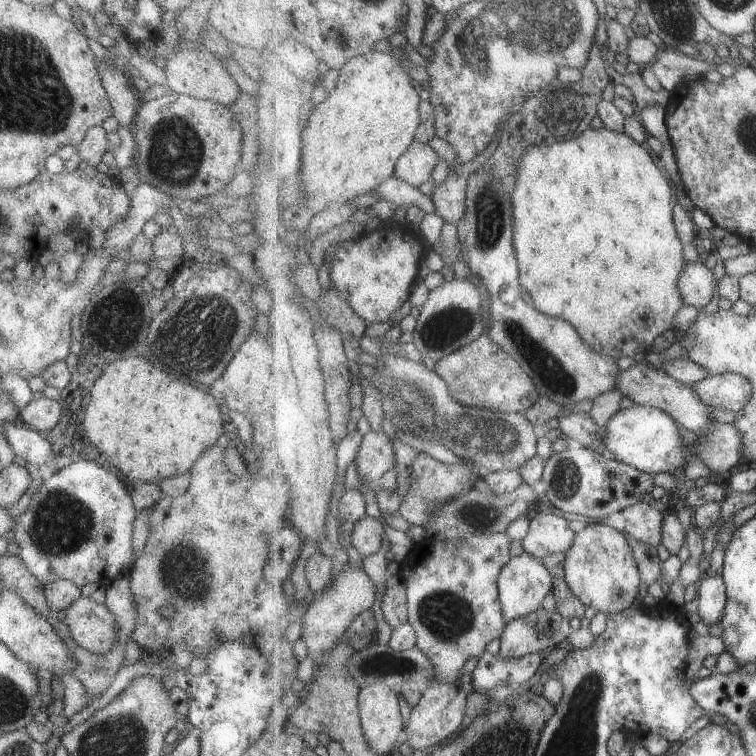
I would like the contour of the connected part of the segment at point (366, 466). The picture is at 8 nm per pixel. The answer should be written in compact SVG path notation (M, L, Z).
M386 432L366 434L357 456L359 475L366 483L380 483L386 472L397 466L396 450Z

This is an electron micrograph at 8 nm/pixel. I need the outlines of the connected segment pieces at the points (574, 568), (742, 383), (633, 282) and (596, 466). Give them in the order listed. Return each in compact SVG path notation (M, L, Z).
M603 522L589 524L577 534L574 547L567 552L567 580L587 607L606 616L625 612L635 606L644 584L635 546L626 533Z
M720 373L694 385L705 403L724 411L737 414L752 401L754 388L752 380L739 373Z
M602 126L598 130L591 128L575 140L558 142L556 146L540 146L528 150L522 170L518 170L515 178L515 188L512 194L512 200L514 200L514 246L518 252L518 262L522 266L521 284L524 284L526 290L534 296L536 302L533 304L536 309L550 317L556 316L556 318L570 320L586 343L604 356L618 359L644 354L650 357L656 338L668 333L668 330L676 330L676 316L687 305L684 294L680 290L680 282L682 274L688 266L685 245L676 222L674 222L676 206L674 204L674 188L672 188L671 180L666 178L666 174L656 164L656 158L652 152L625 132L609 130L606 126Z
M581 445L557 453L546 462L542 480L542 488L554 507L596 520L608 518L639 504L642 496L651 493L654 487L654 476L649 473Z

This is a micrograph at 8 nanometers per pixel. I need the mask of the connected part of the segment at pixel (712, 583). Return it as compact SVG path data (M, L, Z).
M724 572L722 574L707 574L701 580L701 590L698 597L699 613L702 616L701 627L721 624L727 608L727 585Z

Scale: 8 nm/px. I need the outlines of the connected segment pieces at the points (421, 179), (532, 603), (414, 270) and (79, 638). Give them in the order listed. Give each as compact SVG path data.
M416 140L408 153L400 158L395 175L413 186L420 187L433 179L434 170L440 160L440 154L430 144Z
M527 552L513 557L510 563L502 570L499 579L501 602L506 614L507 622L513 622L523 615L537 612L544 604L550 590L554 589L554 580L547 564L542 559Z
M384 220L382 226L373 233L365 233L358 241L339 243L328 248L328 262L331 264L331 279L339 292L346 295L354 311L368 324L388 323L412 296L412 288L420 277L420 261L424 260L429 244L421 232L413 232L406 221Z
M81 596L72 602L63 621L72 639L93 654L108 653L117 641L117 623L112 612L96 600Z

